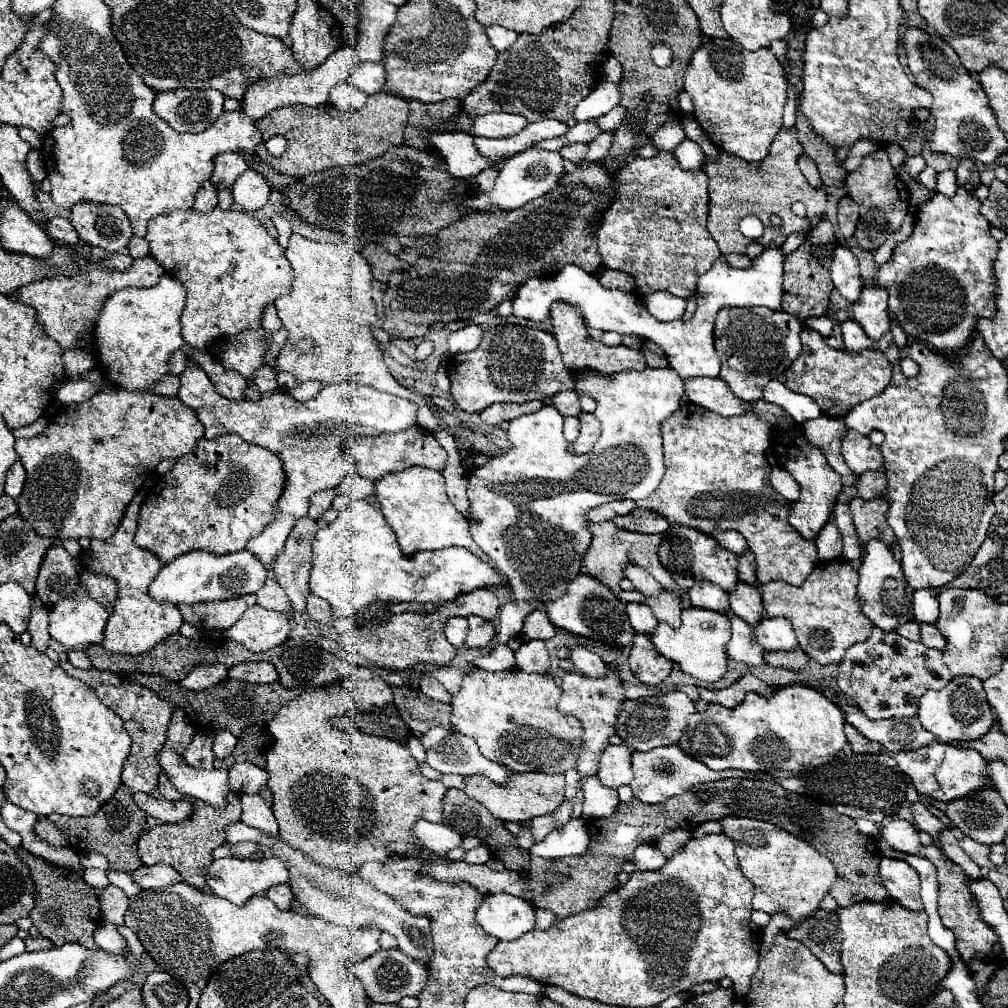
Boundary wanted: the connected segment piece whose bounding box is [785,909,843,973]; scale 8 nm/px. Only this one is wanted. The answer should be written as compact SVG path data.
M819 909L813 915L809 915L807 919L803 919L797 927L787 931L785 935L805 943L805 947L809 947L815 953L815 957L819 957L821 963L831 973L843 971L843 967L839 963L843 933L839 929L837 911Z

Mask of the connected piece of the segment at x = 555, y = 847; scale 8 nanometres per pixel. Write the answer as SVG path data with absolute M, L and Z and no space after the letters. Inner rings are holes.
M571 819L561 829L551 831L541 843L535 843L529 853L545 859L561 859L569 855L583 855L587 849L587 829L583 819Z

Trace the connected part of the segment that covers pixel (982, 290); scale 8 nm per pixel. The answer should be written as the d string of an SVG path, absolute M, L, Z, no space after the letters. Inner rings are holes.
M963 187L957 189L955 197L935 193L935 197L917 211L911 237L895 247L891 259L879 267L875 277L877 285L887 287L889 313L905 333L937 351L961 351L967 345L977 319L995 315L995 275L991 273L991 267L999 245L991 237L989 223L979 213L979 207L979 199L973 193L963 191Z

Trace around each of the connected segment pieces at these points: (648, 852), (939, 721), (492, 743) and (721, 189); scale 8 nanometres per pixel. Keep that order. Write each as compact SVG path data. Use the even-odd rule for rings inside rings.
M639 845L635 849L635 867L637 871L655 871L665 865L665 855L655 845Z
M959 677L953 683L947 683L941 691L927 691L919 699L919 713L921 725L931 731L941 743L959 743L959 741L973 741L985 735L993 727L991 707L985 699L985 691L979 679Z
M469 669L463 675L461 689L451 695L449 721L455 731L473 737L487 759L497 761L515 773L565 773L577 765L583 727L579 719L559 715L559 697L561 687L551 675L519 669L495 673Z
M781 129L779 135L775 137L775 143L771 145L769 157L763 163L743 163L739 159L735 159L735 155L727 155L721 151L721 159L713 161L707 159L705 161L705 171L709 175L709 219L707 219L707 229L711 233L711 237L717 241L719 249L723 255L729 253L743 253L747 243L751 243L751 239L743 237L743 233L739 231L739 221L745 215L755 215L763 221L765 225L765 233L763 237L759 237L757 241L761 245L783 245L787 235L791 233L799 233L807 227L809 217L819 217L825 213L827 207L827 193L825 189L815 189L811 187L805 177L801 175L799 167L797 167L797 157L803 155L803 149L797 141L797 131L785 131ZM793 203L803 203L807 207L805 217L799 217L791 211ZM771 215L777 215L781 219L781 229L773 227L771 223Z

